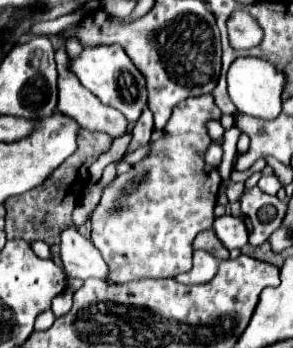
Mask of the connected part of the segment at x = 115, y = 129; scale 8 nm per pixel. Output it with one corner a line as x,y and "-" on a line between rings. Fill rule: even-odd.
64,45
56,49
56,63
60,73
58,75
58,91
60,91
58,109
64,115
70,115
72,119
76,119
82,129
100,131
110,135
112,139
122,137
128,131
126,117
120,111
114,111
112,107
98,103
98,99
94,99
94,95
90,95
90,91
86,91
74,79
74,75
70,75
70,71
66,71
68,53

